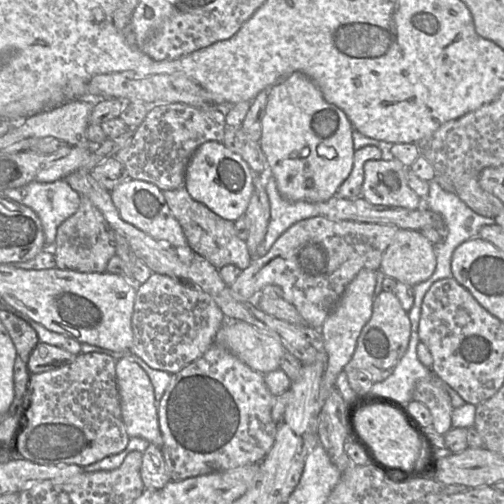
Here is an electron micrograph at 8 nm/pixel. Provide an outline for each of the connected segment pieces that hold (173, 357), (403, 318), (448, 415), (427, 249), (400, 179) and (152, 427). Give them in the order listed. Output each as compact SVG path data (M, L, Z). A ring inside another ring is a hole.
M153 272L146 282L136 287L130 351L153 369L175 374L194 362L214 343L217 331L226 321L209 294L168 275Z
M382 291L374 298L370 320L362 328L348 368L367 372L373 383L385 380L404 355L411 335L411 323L394 292Z
M435 374L419 380L414 388L412 400L423 403L432 415L431 428L445 435L452 428L453 406L451 398L443 388L443 380Z
M398 229L383 253L379 269L385 276L410 286L424 282L436 269L433 244L420 231Z
M368 160L364 164L361 196L373 205L422 208L422 199L408 186L406 169L399 160Z
M128 358L116 361L116 377L120 395L122 419L130 438L141 437L162 447L163 438L159 427L158 408L153 384L146 371Z

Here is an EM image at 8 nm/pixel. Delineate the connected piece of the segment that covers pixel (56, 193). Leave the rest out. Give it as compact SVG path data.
M64 179L50 183L31 182L19 188L8 189L4 195L37 214L45 235L43 251L52 254L58 227L77 212L81 201L79 193Z

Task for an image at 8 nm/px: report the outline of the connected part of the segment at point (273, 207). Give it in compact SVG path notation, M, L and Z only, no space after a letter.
M268 163L264 172L260 174L260 177L266 187L270 203L270 219L265 238L258 247L255 257L264 256L276 240L295 223L320 216L315 203L308 201L290 201L280 195Z

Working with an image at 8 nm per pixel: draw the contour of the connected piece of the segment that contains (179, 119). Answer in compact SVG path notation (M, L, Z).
M184 103L153 106L145 120L136 129L129 145L115 154L126 168L130 179L150 182L161 191L174 190L184 185L186 167L199 146L208 141L223 143L226 128L226 110L203 110Z

